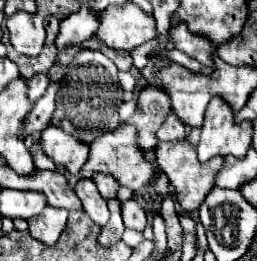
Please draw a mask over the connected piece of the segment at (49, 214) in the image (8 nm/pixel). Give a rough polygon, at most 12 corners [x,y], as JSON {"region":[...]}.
{"region":[[46,209],[28,219],[34,239],[54,245],[66,227],[66,209]]}

